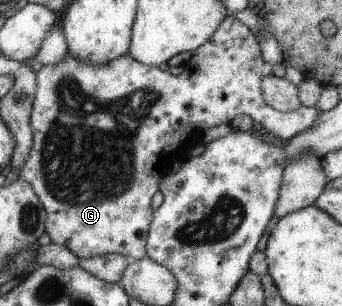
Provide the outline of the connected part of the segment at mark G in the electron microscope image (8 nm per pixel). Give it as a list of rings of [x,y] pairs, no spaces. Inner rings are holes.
[[[231,16],[224,17],[210,39],[195,48],[193,53],[187,61],[188,69],[185,69],[179,75],[169,74],[157,66],[139,63],[128,53],[115,60],[108,61],[102,66],[94,66],[68,52],[63,62],[52,66],[46,65],[40,69],[38,72],[38,90],[36,91],[31,118],[32,128],[34,129],[34,144],[25,162],[25,167],[20,171],[20,177],[34,185],[34,190],[45,206],[48,214],[46,233],[50,236],[52,242],[69,247],[80,259],[106,254],[123,255],[130,261],[141,259],[141,257],[146,256],[146,237],[149,235],[147,227],[150,227],[151,217],[154,217],[154,212],[151,211],[151,205],[149,205],[151,195],[157,191],[159,180],[169,173],[169,167],[171,167],[173,159],[177,159],[179,149],[189,149],[191,146],[200,143],[203,131],[221,123],[229,125],[237,115],[248,116],[251,120],[261,124],[271,136],[278,137],[279,140],[290,140],[303,129],[310,128],[319,119],[318,110],[313,107],[300,106],[293,112],[279,112],[266,105],[265,99],[262,98],[262,75],[266,70],[266,65],[261,59],[261,51],[256,38],[237,19],[233,19]]]

